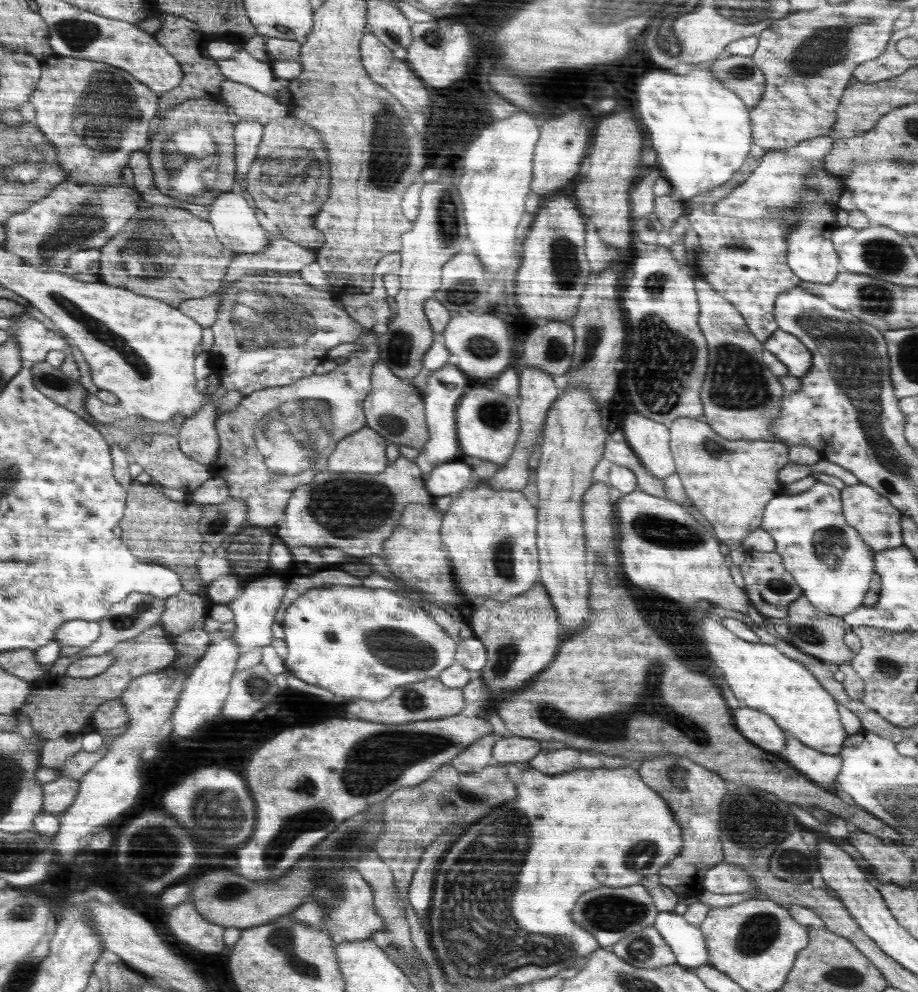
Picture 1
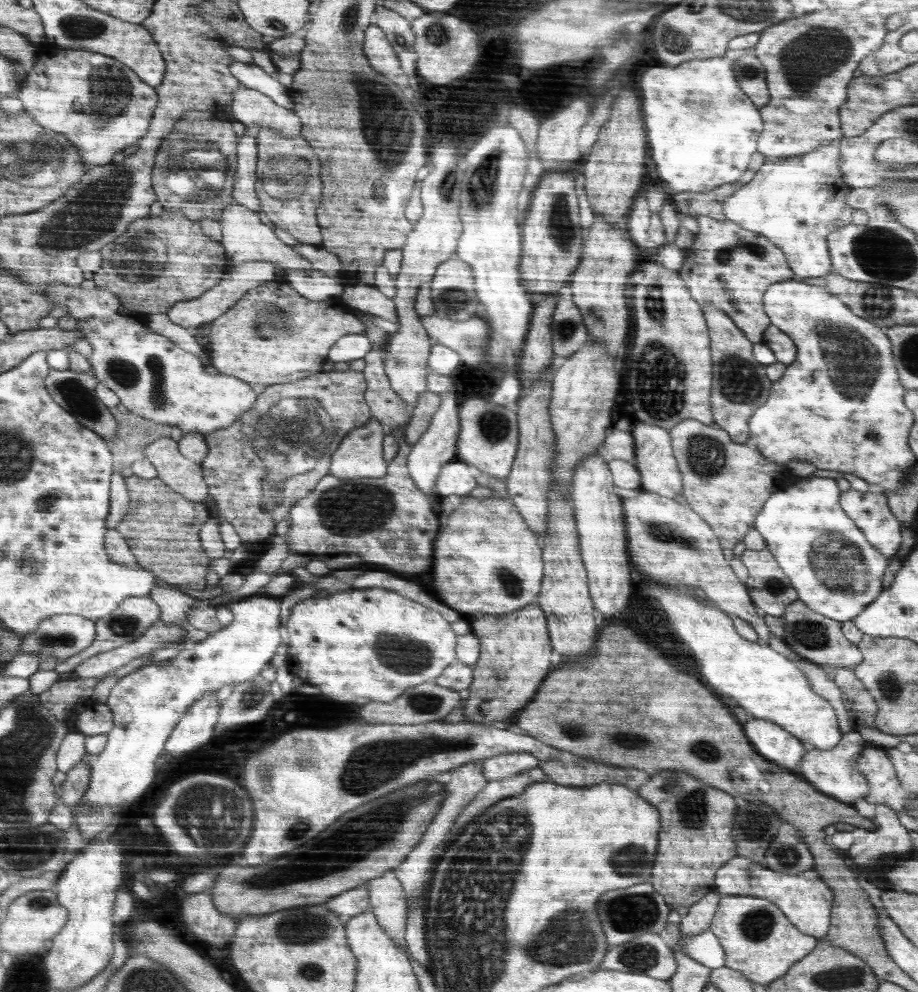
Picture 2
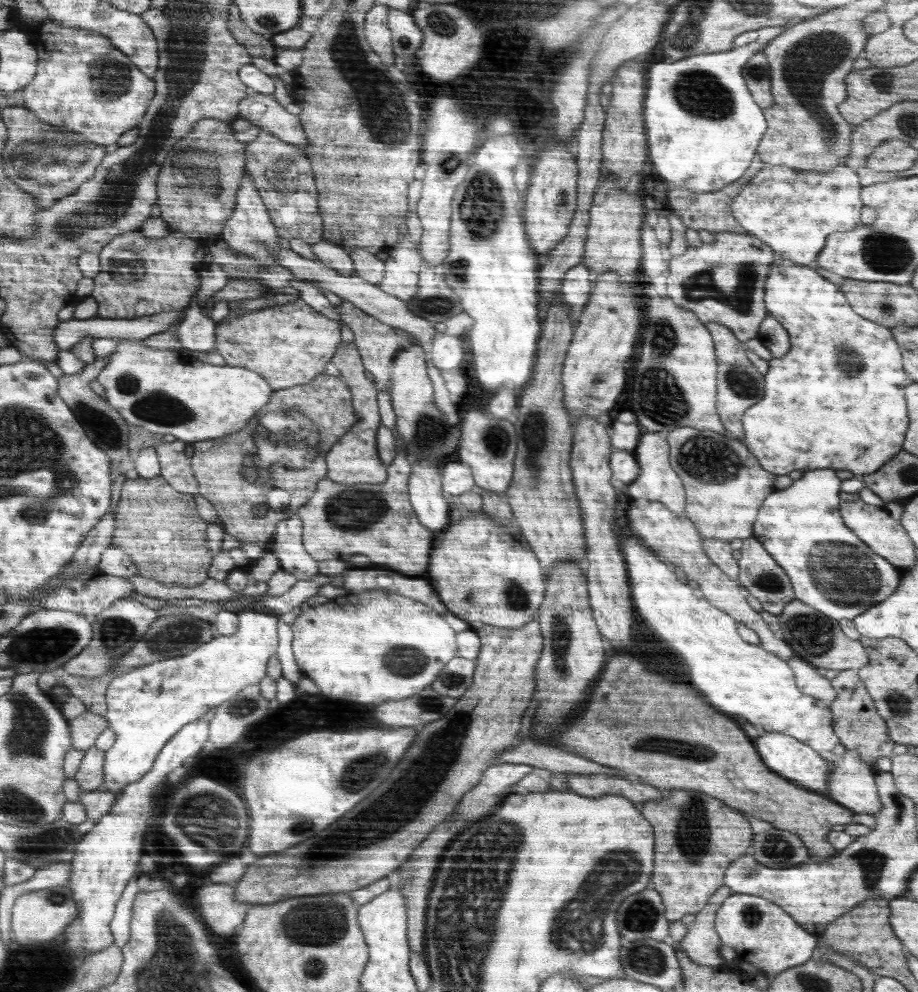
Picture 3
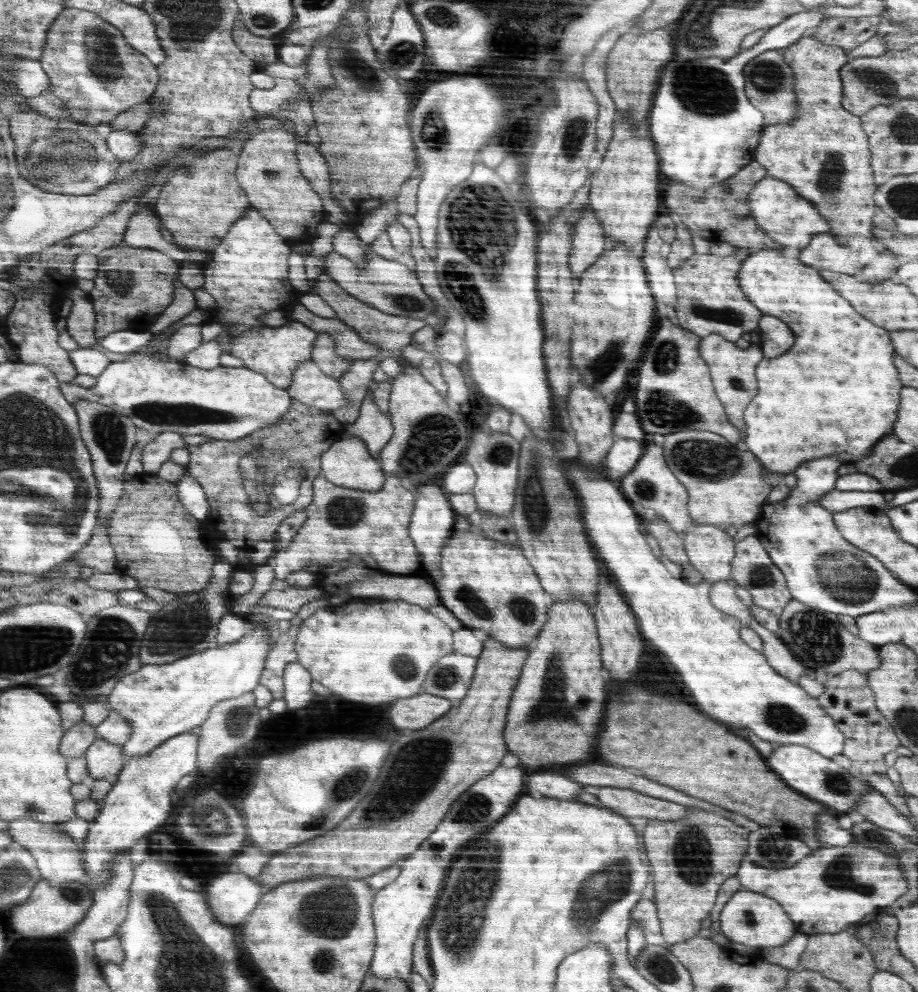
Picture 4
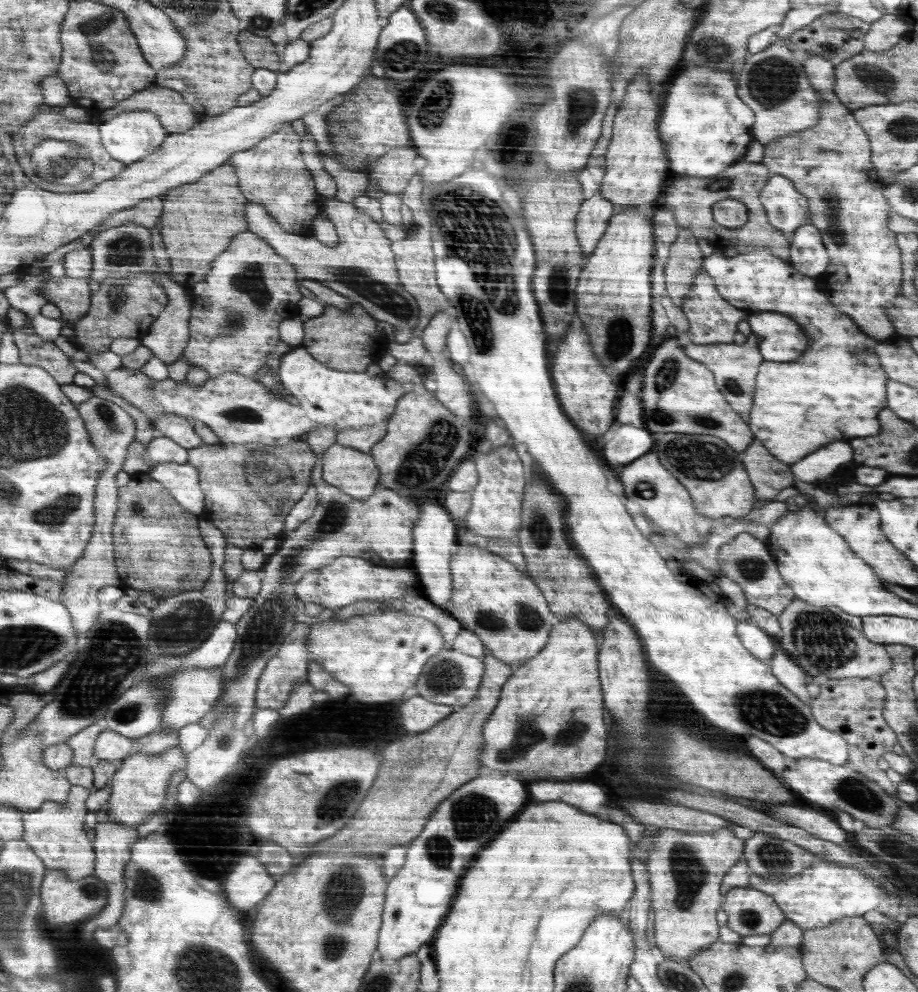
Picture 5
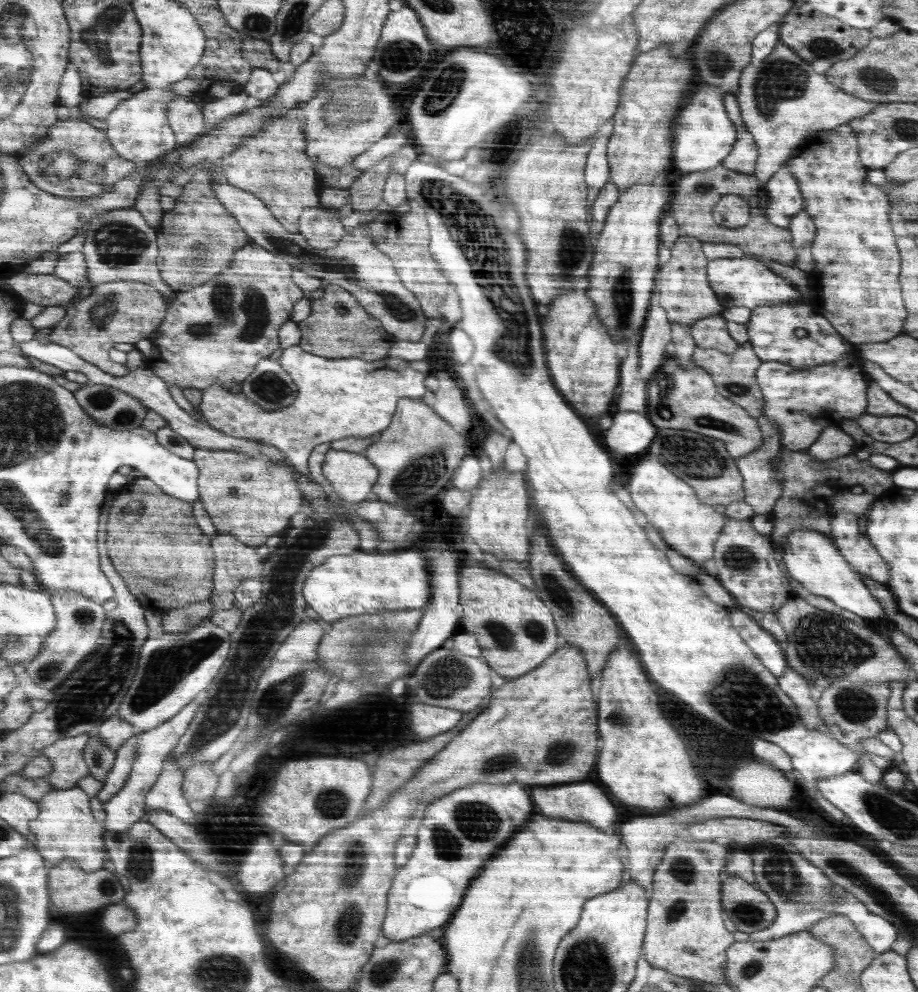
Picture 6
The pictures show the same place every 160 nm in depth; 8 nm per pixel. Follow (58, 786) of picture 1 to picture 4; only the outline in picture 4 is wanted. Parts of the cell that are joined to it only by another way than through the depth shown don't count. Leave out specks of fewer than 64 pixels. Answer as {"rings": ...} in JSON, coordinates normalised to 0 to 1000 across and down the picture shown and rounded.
{"rings":[[[105,745],[92,759],[98,787],[107,785],[125,785],[137,771],[133,752],[122,750],[113,745]]]}

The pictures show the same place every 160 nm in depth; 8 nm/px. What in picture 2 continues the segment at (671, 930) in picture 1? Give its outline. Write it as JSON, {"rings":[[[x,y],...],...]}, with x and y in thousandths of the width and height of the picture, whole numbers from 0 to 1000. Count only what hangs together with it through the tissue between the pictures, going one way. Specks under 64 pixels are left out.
{"rings":[[[727,931],[722,943],[731,955],[739,954],[741,960],[745,960],[747,964],[756,966],[758,970],[763,970],[767,974],[781,977],[790,973],[789,958],[784,954],[782,945],[773,938],[767,938],[755,944],[742,944],[740,931]]]}

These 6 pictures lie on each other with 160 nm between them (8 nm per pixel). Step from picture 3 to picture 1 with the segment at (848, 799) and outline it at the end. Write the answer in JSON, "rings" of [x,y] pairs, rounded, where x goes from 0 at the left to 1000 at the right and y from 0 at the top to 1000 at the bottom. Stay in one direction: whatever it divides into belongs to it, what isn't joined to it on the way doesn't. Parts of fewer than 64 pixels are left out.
{"rings":[[[855,737],[857,751],[850,762],[869,775],[878,784],[892,792],[907,796],[916,777],[917,763],[914,760],[900,761],[874,750]]]}

